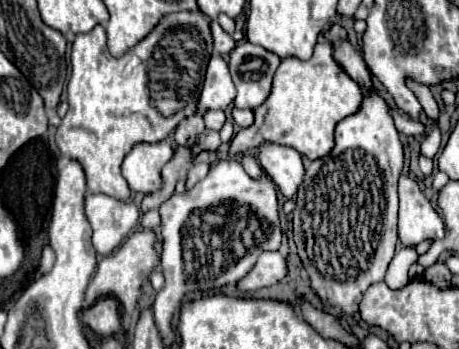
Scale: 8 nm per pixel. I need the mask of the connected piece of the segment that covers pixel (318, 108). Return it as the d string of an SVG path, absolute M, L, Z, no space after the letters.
M320 38L310 60L298 60L294 56L288 56L280 62L268 100L254 110L256 120L252 128L240 132L240 136L252 136L252 144L244 144L242 140L240 144L232 142L230 156L244 152L244 148L260 146L262 142L276 142L298 148L300 152L304 150L304 156L308 160L322 158L334 148L336 124L346 116L356 114L360 110L362 98L364 94L360 84L356 84L334 60L332 42L328 38Z

